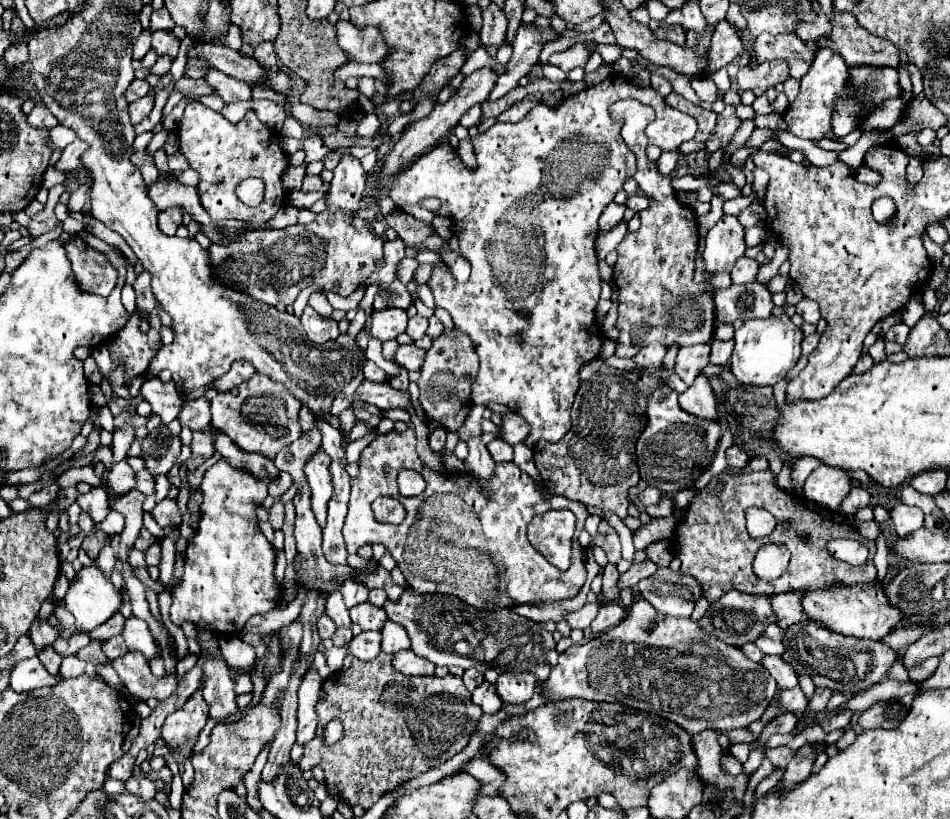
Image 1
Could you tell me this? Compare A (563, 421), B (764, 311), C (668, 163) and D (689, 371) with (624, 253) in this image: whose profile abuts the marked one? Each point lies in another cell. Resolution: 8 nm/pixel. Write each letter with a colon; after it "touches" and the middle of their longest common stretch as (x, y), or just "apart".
A: touches (621, 126)
B: touches (714, 307)
C: touches (660, 172)
D: touches (694, 344)

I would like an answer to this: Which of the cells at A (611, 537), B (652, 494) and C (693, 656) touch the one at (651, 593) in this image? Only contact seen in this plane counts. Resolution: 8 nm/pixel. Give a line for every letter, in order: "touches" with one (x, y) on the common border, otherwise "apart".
A: apart
B: apart
C: touches (658, 611)

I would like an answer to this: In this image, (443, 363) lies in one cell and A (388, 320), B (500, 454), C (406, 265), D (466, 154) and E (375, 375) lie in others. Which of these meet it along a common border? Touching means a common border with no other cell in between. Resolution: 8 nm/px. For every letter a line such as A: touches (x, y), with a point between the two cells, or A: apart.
A: apart
B: apart
C: apart
D: apart
E: apart

